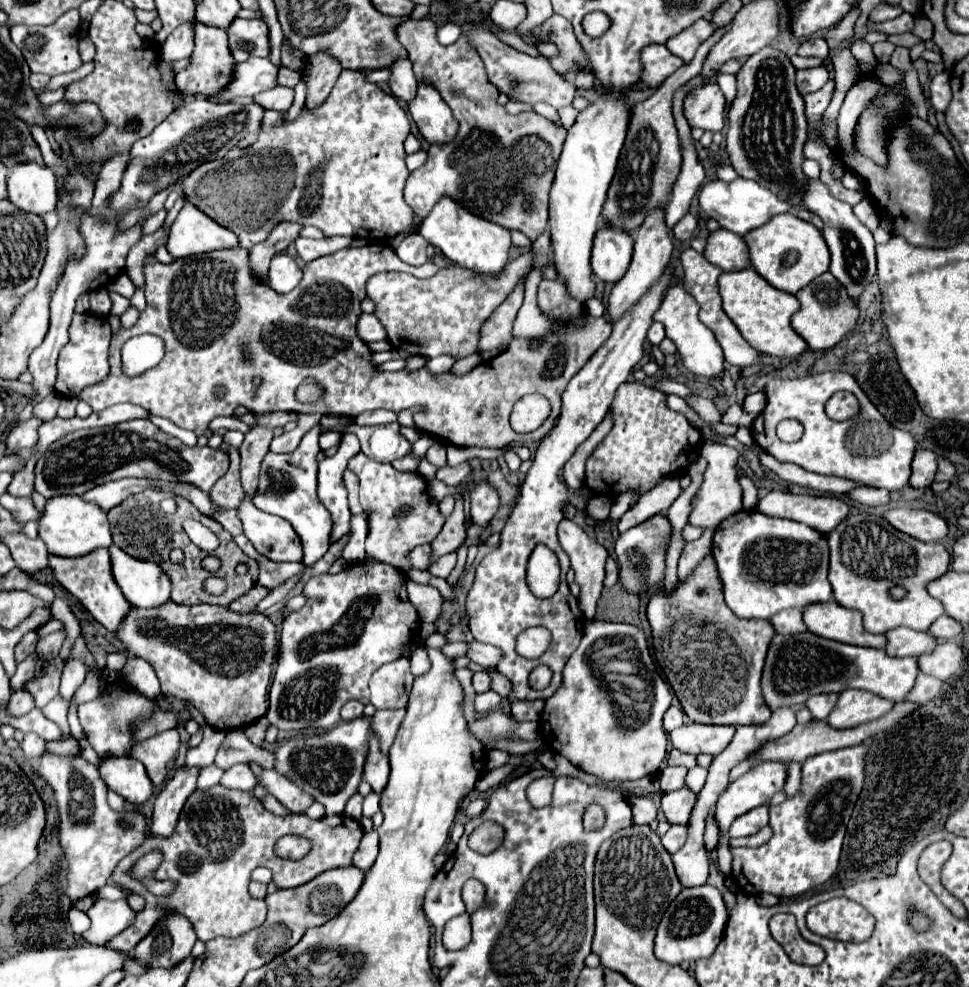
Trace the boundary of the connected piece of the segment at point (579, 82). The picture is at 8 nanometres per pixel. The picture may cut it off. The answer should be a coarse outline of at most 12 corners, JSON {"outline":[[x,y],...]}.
{"outline":[[591,68],[578,71],[575,86],[593,90],[594,81]]}

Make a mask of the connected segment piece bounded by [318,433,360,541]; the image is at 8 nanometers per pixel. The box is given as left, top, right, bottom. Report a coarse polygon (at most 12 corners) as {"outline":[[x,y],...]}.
{"outline":[[354,433],[318,469],[318,497],[334,521],[332,541],[350,531],[342,473],[360,453]]}

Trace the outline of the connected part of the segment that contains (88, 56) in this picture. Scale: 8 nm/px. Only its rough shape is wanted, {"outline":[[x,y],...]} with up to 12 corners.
{"outline":[[88,36],[80,38],[79,53],[83,62],[92,61],[95,45]]}

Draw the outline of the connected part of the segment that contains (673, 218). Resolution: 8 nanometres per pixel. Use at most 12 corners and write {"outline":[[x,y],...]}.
{"outline":[[694,77],[674,95],[674,119],[682,141],[682,169],[666,207],[672,229],[688,213],[704,179],[684,113],[684,93],[700,87]]}

